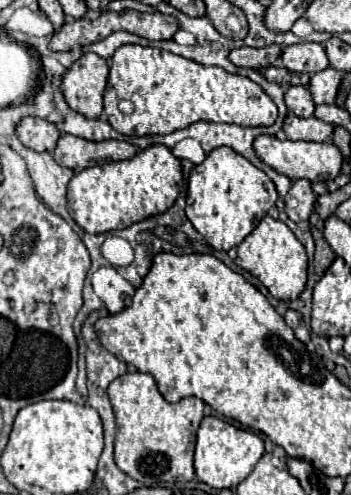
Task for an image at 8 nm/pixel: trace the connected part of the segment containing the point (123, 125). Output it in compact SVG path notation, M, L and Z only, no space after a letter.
M124 44L110 58L104 118L120 134L170 134L198 120L270 126L276 122L276 116L276 104L256 82L240 74L230 74L220 66L202 66L168 50L140 44Z

